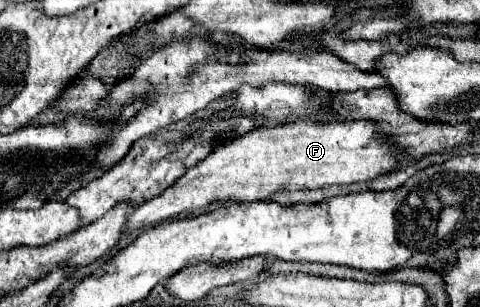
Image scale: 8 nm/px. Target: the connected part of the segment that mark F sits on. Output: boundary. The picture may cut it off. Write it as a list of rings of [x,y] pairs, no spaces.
[[[296,120],[288,126],[256,130],[234,142],[224,142],[208,158],[198,162],[198,166],[182,174],[174,186],[158,194],[158,198],[136,206],[124,224],[122,236],[168,218],[194,216],[212,202],[264,202],[280,190],[314,190],[330,184],[366,182],[388,174],[398,164],[398,154],[402,154],[400,148],[380,140],[374,122],[318,124]]]

